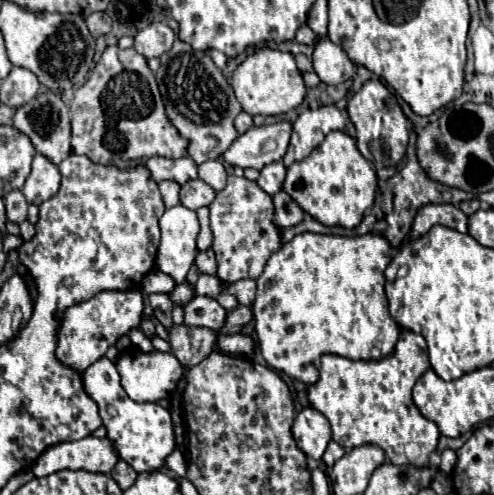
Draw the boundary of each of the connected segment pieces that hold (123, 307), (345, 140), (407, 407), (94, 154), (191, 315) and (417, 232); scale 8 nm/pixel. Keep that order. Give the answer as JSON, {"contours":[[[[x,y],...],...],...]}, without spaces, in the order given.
{"contours":[[[[136,290],[100,292],[80,304],[66,308],[58,328],[58,346],[56,346],[58,362],[82,374],[88,366],[104,358],[108,348],[116,346],[118,338],[130,334],[130,330],[140,326],[142,310],[144,310],[144,300],[142,294]]],[[[330,132],[326,140],[300,162],[294,162],[282,184],[282,190],[314,220],[324,226],[356,228],[368,208],[374,204],[378,178],[372,162],[368,162],[352,136],[346,132]]],[[[402,330],[394,354],[378,362],[354,362],[334,354],[322,356],[320,380],[308,386],[308,398],[310,404],[328,418],[332,426],[332,438],[342,448],[352,450],[362,444],[374,444],[384,450],[390,464],[412,464],[416,468],[428,468],[430,454],[436,452],[438,446],[440,430],[434,422],[426,420],[412,402],[412,388],[428,368],[430,360],[424,338],[416,332]]],[[[108,46],[92,70],[90,78],[82,88],[74,92],[74,98],[70,102],[70,118],[72,118],[72,152],[90,158],[96,164],[102,166],[120,166],[120,170],[132,170],[136,166],[142,166],[152,156],[164,156],[164,158],[182,158],[188,154],[188,142],[176,134],[176,128],[172,122],[168,122],[164,102],[154,78],[154,72],[148,68],[146,58],[140,56],[134,48],[118,48]]],[[[194,296],[192,302],[184,306],[184,326],[188,328],[210,328],[218,330],[224,324],[226,310],[212,298]]],[[[428,204],[418,210],[410,234],[412,238],[424,236],[436,224],[442,224],[456,232],[468,232],[468,216],[460,208],[452,204]]]]}

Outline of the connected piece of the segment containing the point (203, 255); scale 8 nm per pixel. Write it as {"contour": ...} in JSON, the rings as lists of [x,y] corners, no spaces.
{"contour":[[[208,248],[208,250],[204,250],[204,252],[198,252],[198,256],[196,256],[196,266],[198,266],[198,272],[216,274],[216,258],[214,258],[214,250]]]}

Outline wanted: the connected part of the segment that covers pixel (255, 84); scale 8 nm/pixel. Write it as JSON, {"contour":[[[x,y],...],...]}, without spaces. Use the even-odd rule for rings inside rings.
{"contour":[[[262,48],[256,54],[248,56],[234,72],[232,76],[232,88],[242,104],[244,112],[256,116],[278,116],[286,114],[292,108],[300,106],[306,96],[306,84],[302,80],[302,72],[298,70],[294,56],[270,48]]]}

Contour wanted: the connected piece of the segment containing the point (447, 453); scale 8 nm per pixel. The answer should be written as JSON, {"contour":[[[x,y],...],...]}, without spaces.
{"contour":[[[444,450],[442,452],[442,462],[440,462],[440,470],[450,474],[452,468],[456,466],[456,452],[454,450]]]}

